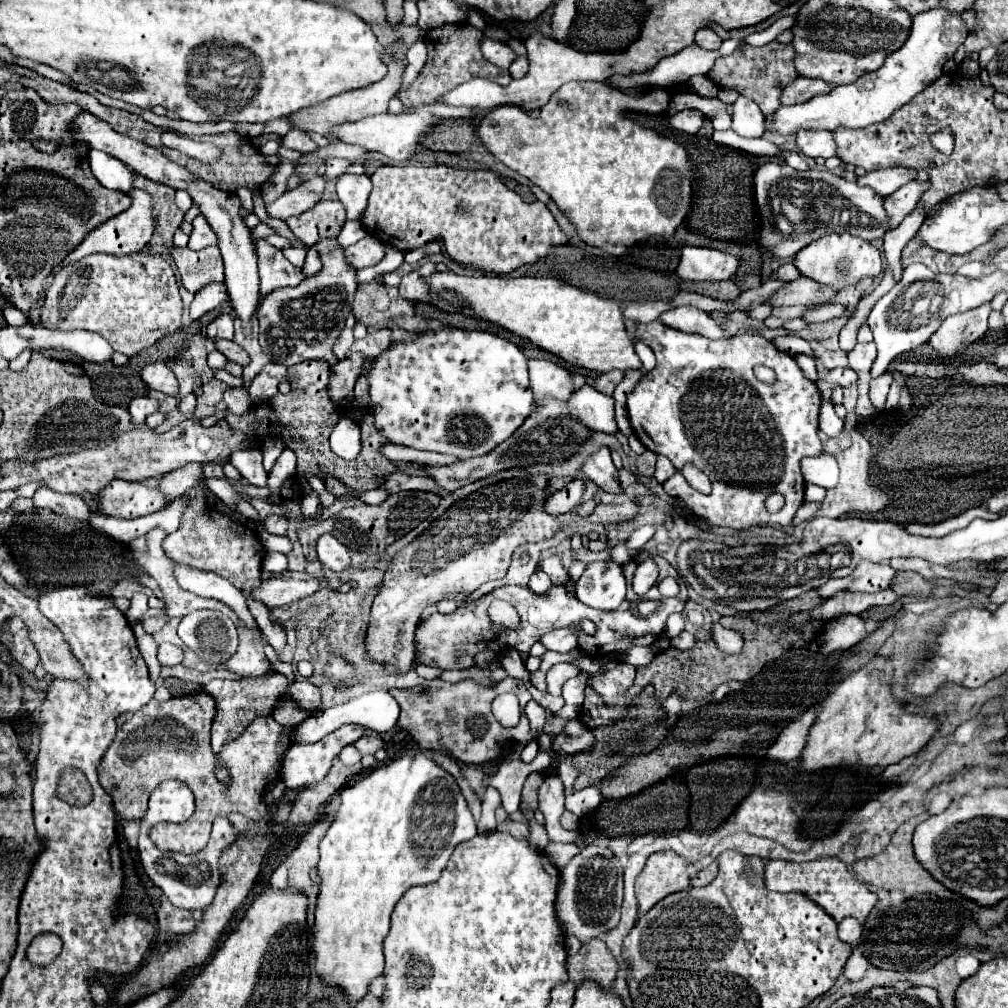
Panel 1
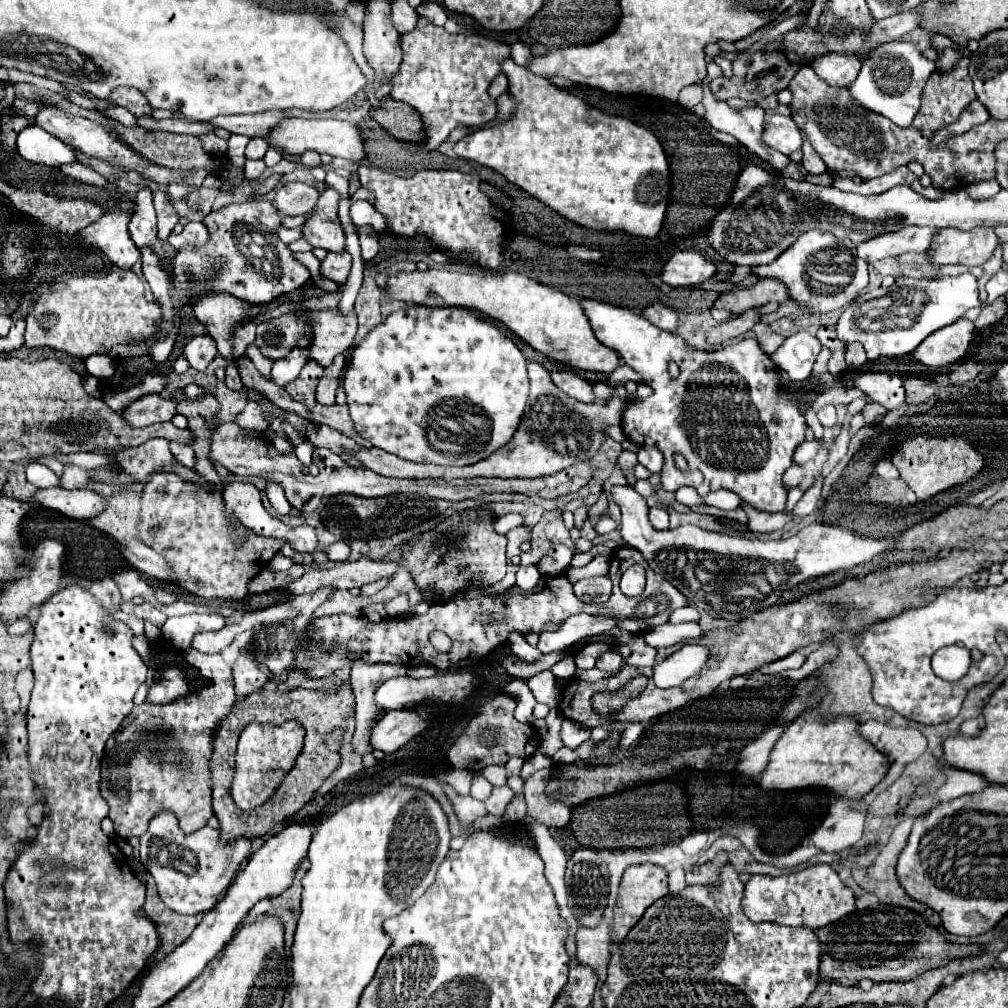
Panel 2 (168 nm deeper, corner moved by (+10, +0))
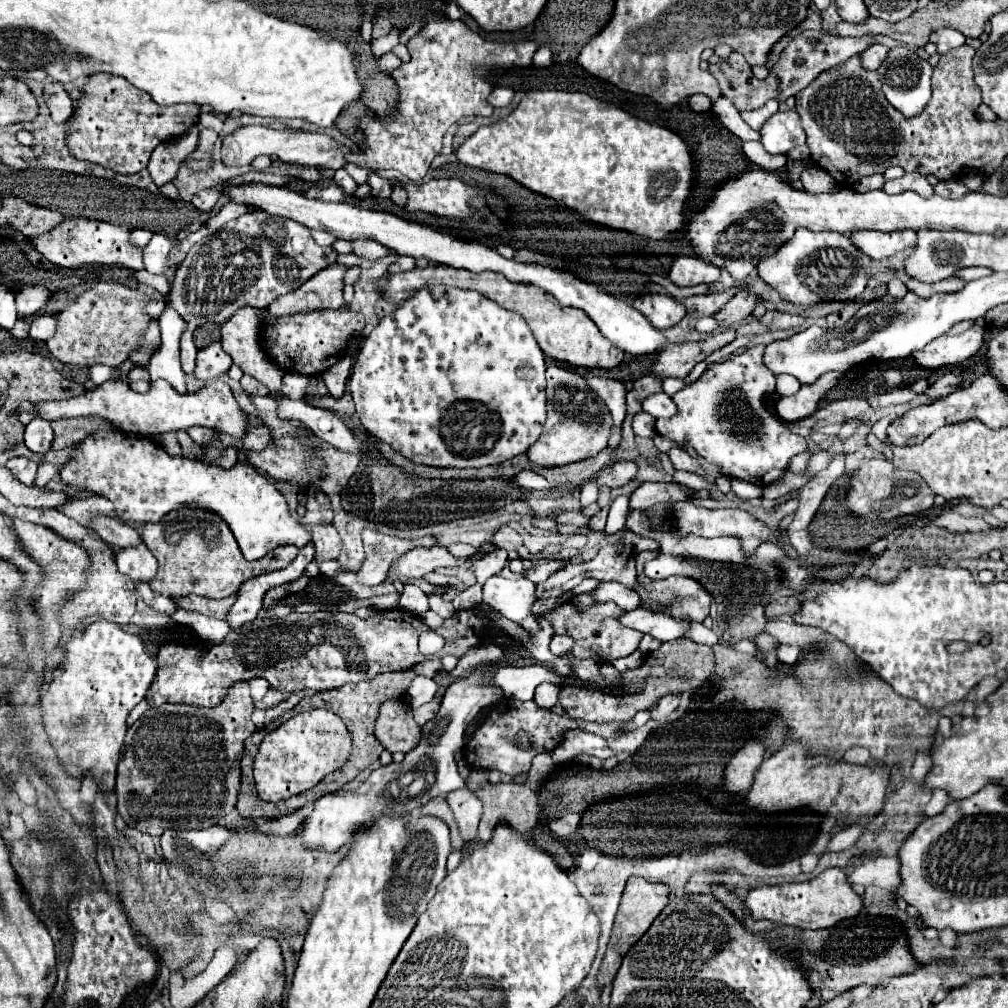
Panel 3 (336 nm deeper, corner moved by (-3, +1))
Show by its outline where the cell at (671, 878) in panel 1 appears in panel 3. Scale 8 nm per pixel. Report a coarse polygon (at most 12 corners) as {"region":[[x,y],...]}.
{"region":[[629,878],[597,988],[669,902],[669,888]]}

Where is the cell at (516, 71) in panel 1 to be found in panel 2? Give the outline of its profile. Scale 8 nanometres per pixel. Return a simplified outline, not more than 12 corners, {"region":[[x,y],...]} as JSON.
{"region":[[500,73],[488,93],[496,99],[508,89],[508,79]]}

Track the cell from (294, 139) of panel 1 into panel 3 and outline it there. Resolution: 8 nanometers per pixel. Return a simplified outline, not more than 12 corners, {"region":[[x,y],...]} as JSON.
{"region":[[353,164],[345,166],[359,184],[367,183],[371,170]]}

